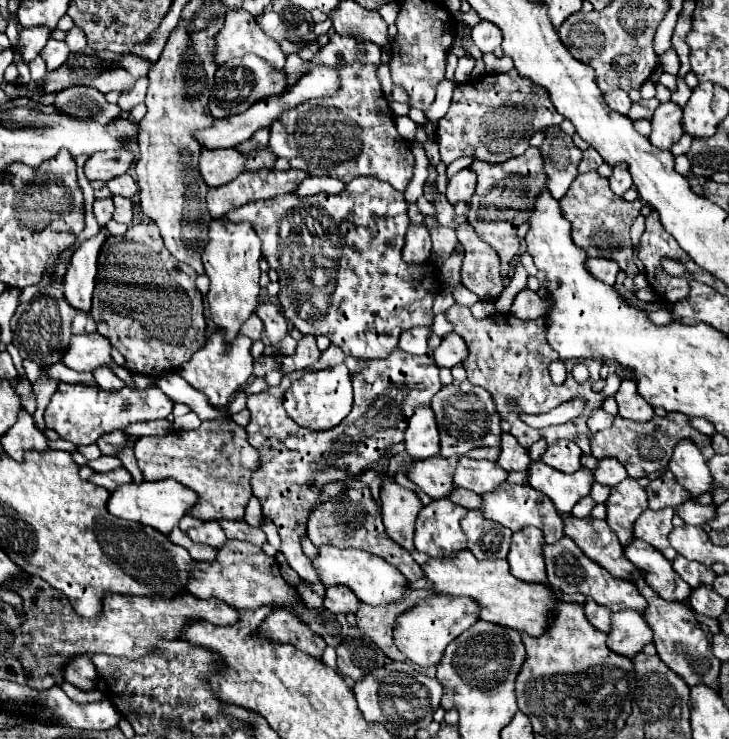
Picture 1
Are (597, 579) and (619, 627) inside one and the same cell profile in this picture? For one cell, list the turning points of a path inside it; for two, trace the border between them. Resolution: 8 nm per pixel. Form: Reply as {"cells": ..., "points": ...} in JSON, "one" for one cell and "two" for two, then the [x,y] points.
{"cells":"two","points":[[613,612],[631,609],[634,611],[638,611],[638,613],[642,614]]}

